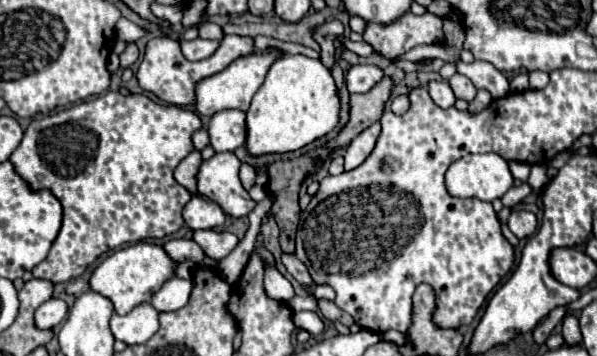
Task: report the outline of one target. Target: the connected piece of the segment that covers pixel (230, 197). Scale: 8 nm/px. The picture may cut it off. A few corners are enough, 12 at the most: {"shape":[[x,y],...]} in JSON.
{"shape":[[219,152],[199,168],[199,194],[227,215],[255,208],[239,182],[239,158]]}

